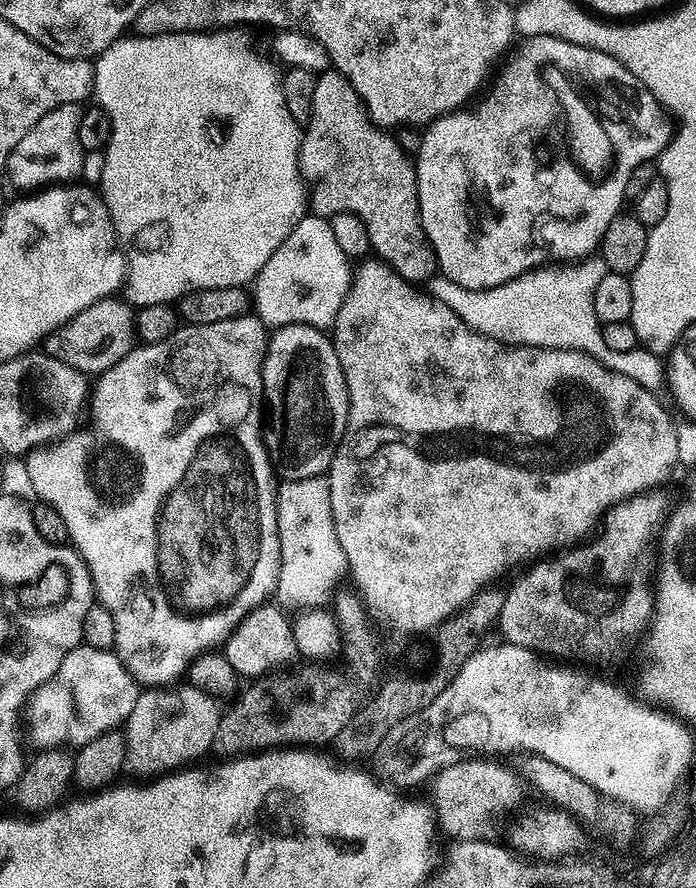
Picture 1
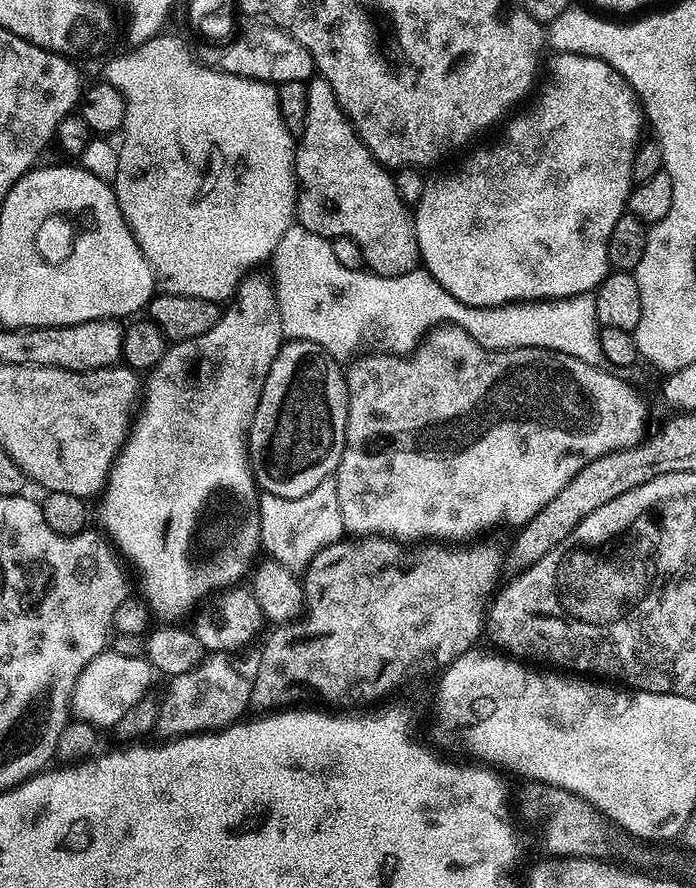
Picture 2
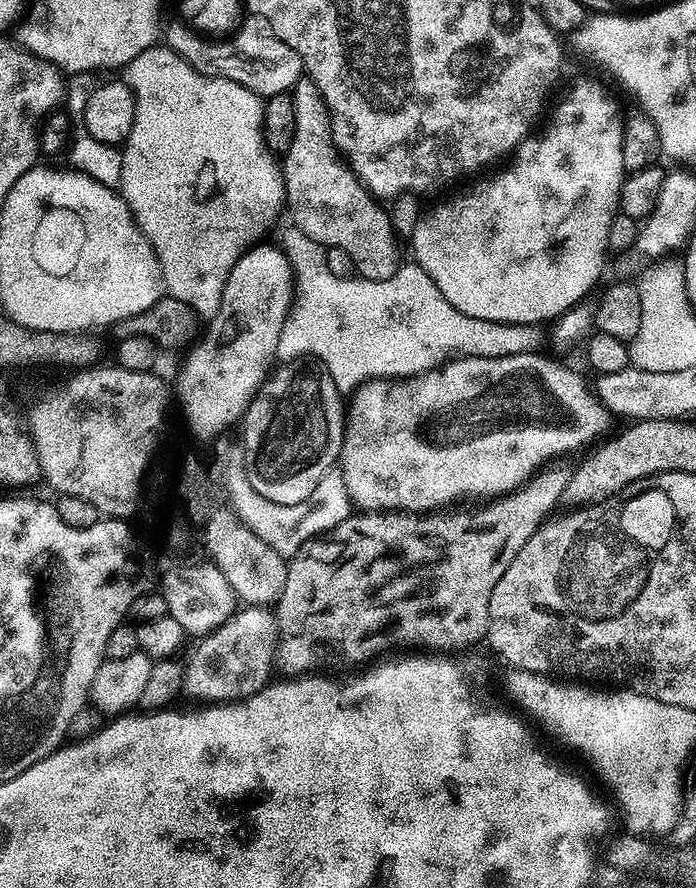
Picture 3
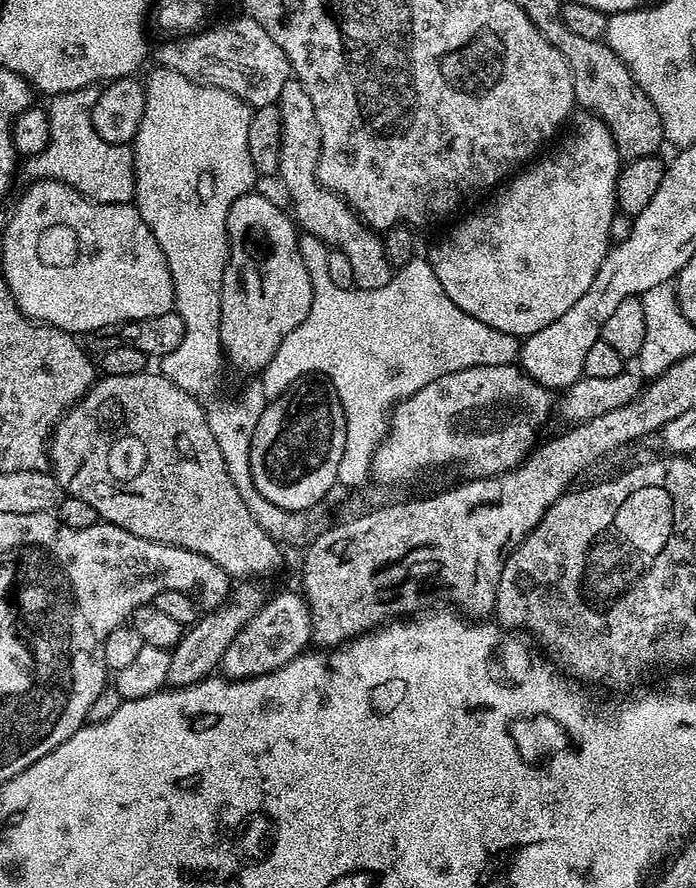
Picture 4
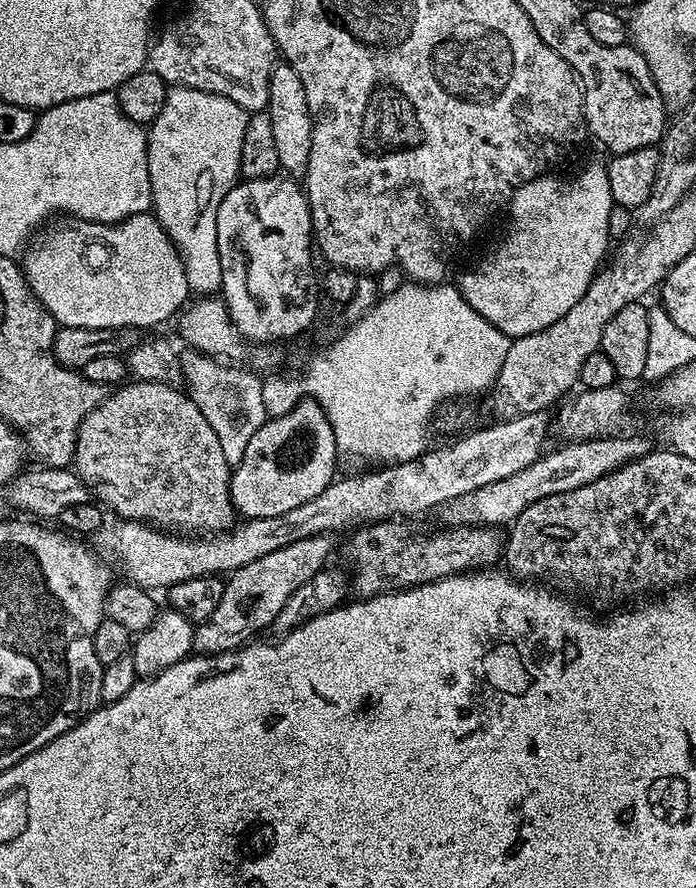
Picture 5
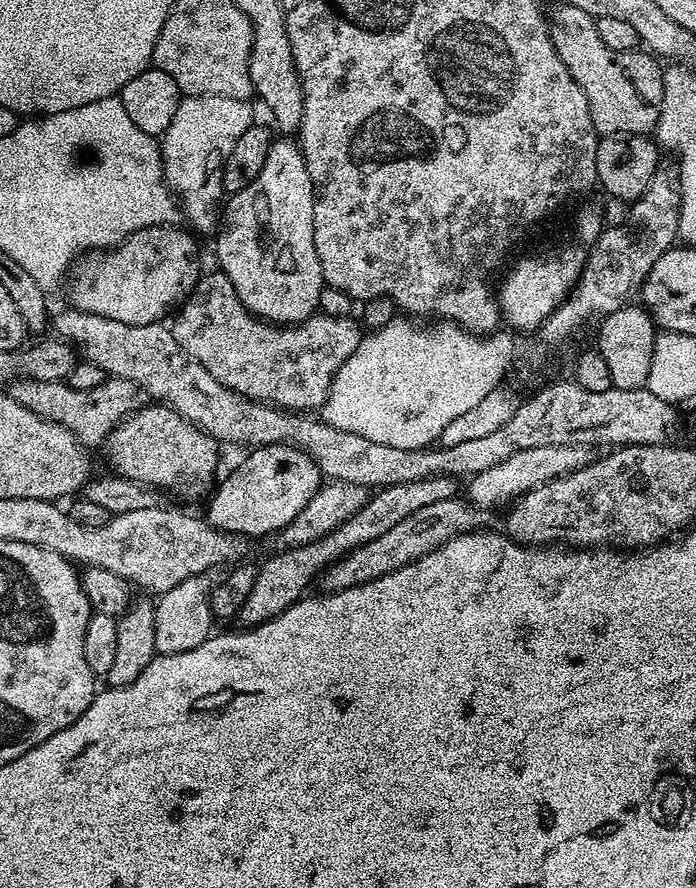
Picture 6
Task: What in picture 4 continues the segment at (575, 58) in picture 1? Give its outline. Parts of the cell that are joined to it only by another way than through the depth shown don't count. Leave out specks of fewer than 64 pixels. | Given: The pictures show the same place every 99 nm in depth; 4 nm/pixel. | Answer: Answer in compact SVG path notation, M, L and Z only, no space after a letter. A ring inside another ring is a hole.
M584 114L584 117L577 122L572 137L553 156L539 160L537 159L531 166L517 171L507 181L508 189L501 194L500 200L478 209L469 220L458 221L453 226L452 233L433 250L432 256L430 255L432 269L434 274L438 274L438 282L442 286L442 290L446 290L450 302L454 302L454 306L458 306L458 310L466 310L466 314L470 314L470 318L478 318L478 322L486 322L486 326L494 326L494 330L502 330L517 338L527 338L538 330L546 330L546 326L550 326L550 322L554 322L554 318L562 318L562 314L566 314L566 310L570 310L570 306L574 306L574 302L578 302L578 298L582 298L582 294L586 294L586 290L590 290L590 282L594 282L594 274L598 274L602 262L608 257L610 222L612 216L618 212L616 179L622 167L622 157L616 149L616 143L610 130L597 116Z

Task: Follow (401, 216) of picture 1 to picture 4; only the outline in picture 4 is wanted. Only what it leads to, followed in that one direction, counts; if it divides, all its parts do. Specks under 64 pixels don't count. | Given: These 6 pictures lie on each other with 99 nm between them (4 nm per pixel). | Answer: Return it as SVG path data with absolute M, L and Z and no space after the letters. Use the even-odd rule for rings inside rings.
M290 78L286 86L282 86L278 107L284 123L278 180L284 183L284 188L292 199L290 212L297 225L305 233L319 238L329 249L346 254L350 267L354 269L357 288L378 290L378 286L386 286L394 269L390 264L390 258L386 256L383 235L376 229L369 228L337 192L321 186L316 176L320 157L320 131L318 118L314 114L314 102L310 102L310 94L306 94L306 90L297 80Z

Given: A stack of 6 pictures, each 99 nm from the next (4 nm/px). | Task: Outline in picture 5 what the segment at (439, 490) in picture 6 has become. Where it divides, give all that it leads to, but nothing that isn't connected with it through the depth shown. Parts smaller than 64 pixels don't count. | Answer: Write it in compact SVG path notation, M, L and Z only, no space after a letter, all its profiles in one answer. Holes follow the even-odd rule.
M331 535L311 536L302 538L302 542L290 542L290 546L282 546L282 550L274 550L271 554L265 554L262 558L254 558L254 562L246 562L246 566L236 568L225 581L225 593L222 600L215 607L205 621L195 625L193 649L201 656L217 656L223 652L233 652L236 648L243 648L259 632L264 632L267 628L271 629L276 623L278 614L282 614L282 606L290 602L290 594L302 586L302 582L310 582L314 574L318 574L329 563L332 556Z

